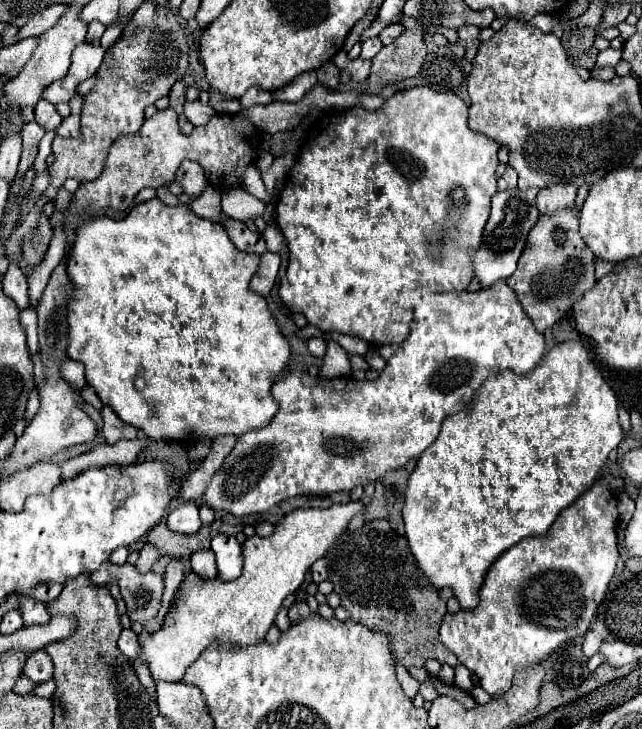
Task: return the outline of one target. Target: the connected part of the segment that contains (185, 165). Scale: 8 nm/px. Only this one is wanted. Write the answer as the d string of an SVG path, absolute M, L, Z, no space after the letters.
M191 160L181 162L181 166L175 172L175 182L181 184L183 192L191 198L197 198L207 188L207 178L203 174L203 168Z

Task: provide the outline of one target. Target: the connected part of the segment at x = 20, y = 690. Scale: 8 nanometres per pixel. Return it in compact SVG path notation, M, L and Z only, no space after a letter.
M25 674L19 676L19 680L17 680L15 684L17 684L17 686L13 688L13 692L19 694L19 696L27 696L29 692L33 692L33 686L35 686L35 682L33 682L31 678L27 678Z

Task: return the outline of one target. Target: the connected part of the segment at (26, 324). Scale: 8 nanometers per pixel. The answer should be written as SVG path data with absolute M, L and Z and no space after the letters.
M33 306L25 308L19 312L19 322L21 326L25 328L25 334L27 334L27 346L29 346L29 352L37 354L37 312Z

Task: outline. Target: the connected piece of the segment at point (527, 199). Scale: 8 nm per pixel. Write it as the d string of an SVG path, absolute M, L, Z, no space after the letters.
M513 188L513 190L497 192L491 198L491 216L483 232L483 242L473 254L475 278L479 278L481 288L487 288L501 278L509 278L515 272L517 260L527 242L527 234L533 228L533 224L539 220L539 210L535 206L537 192L539 192L537 188L527 188L527 190Z

